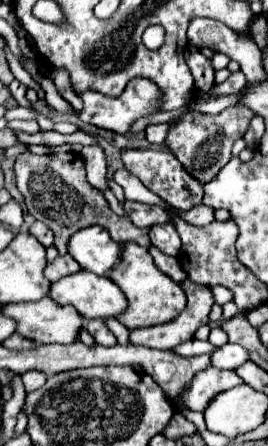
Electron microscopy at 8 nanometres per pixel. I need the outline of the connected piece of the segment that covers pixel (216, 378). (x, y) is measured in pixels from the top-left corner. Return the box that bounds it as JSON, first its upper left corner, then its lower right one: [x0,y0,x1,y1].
[182,367,244,411]

